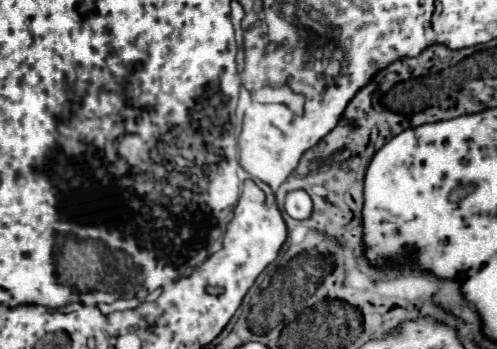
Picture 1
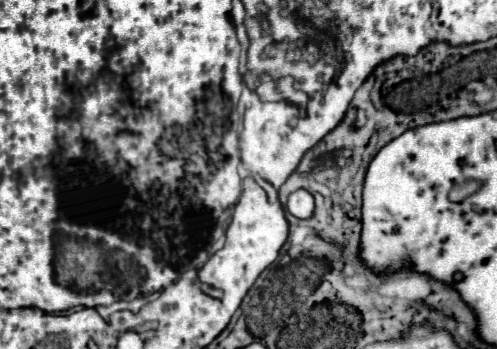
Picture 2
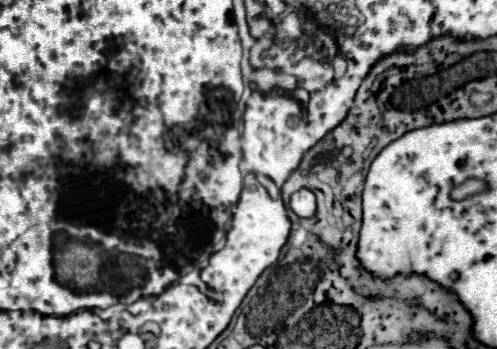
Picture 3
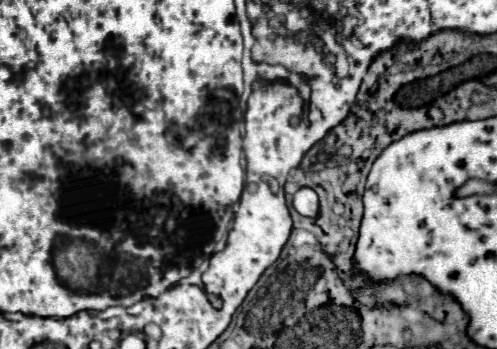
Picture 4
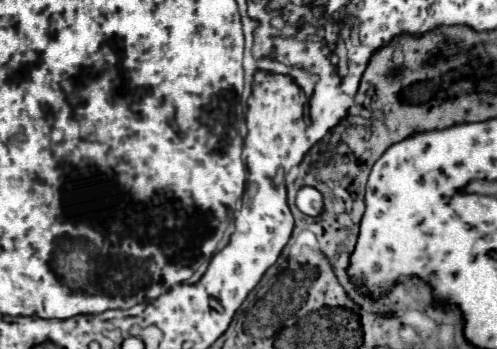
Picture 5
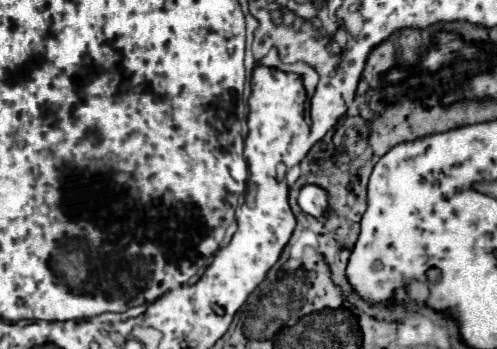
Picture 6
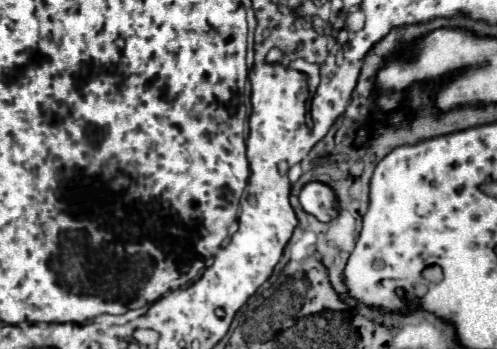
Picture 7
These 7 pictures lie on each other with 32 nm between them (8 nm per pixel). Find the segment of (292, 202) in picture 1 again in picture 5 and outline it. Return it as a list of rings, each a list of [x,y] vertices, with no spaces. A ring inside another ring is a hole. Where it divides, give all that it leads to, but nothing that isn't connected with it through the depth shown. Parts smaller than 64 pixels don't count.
[[[304,186],[298,190],[298,196],[296,196],[296,208],[302,212],[302,214],[308,214],[308,216],[320,216],[322,214],[322,196],[316,188],[310,188],[310,186]]]

